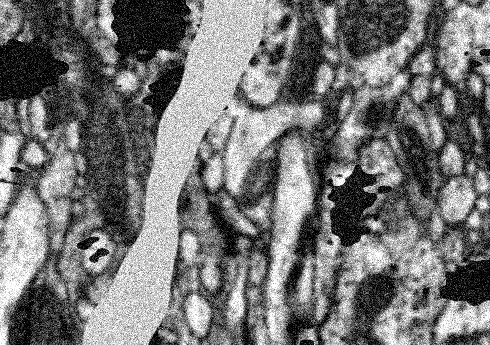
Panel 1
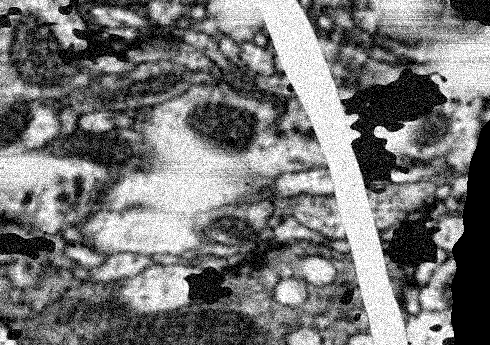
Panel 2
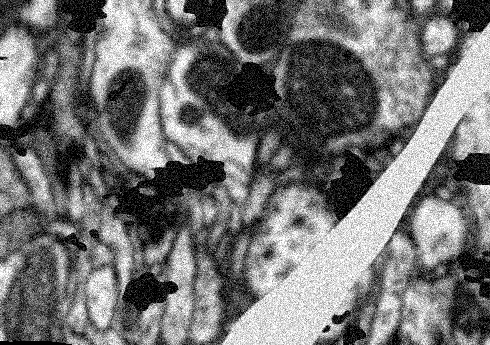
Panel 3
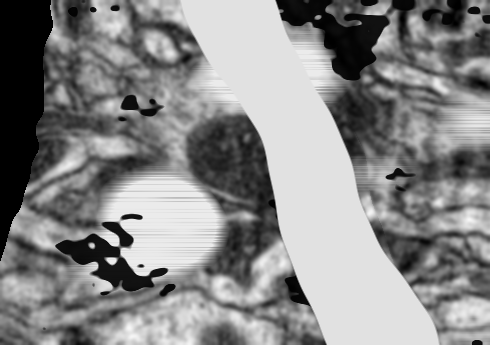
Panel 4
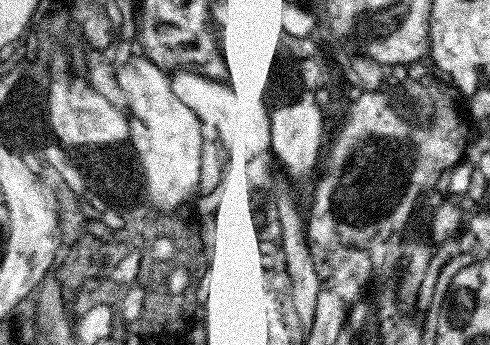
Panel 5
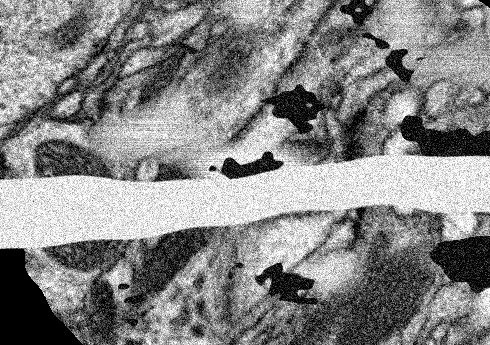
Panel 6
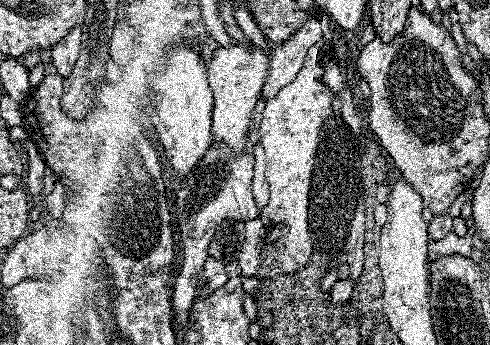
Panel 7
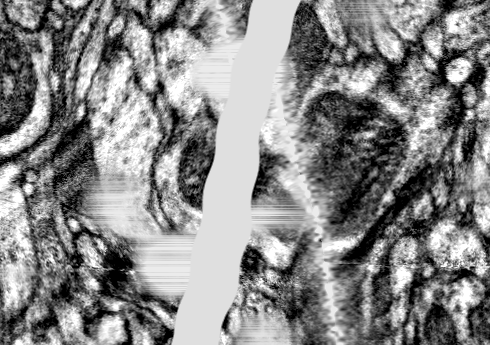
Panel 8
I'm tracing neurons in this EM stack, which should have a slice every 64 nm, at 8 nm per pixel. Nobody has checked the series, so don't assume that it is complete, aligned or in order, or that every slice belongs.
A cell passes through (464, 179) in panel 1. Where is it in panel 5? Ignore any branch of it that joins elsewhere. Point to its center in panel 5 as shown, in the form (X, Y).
(447, 222)

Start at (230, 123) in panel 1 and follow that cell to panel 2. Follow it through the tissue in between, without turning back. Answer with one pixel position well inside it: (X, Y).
(118, 265)

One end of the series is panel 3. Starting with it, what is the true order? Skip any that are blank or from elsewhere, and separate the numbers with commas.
3, 4, 8, 7, 5, 2, 6, 1

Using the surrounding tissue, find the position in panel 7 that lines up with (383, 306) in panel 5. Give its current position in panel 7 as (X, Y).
(113, 335)

